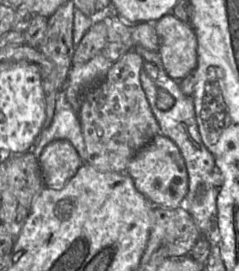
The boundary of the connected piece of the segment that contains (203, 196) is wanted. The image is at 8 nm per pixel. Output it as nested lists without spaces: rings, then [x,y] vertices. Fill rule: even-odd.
[[[139,45],[131,50],[134,50],[141,55],[145,62],[155,64],[159,70],[158,78],[152,80],[142,67],[140,72],[140,82],[151,111],[159,124],[160,133],[171,139],[177,145],[185,161],[188,172],[189,189],[188,194],[180,207],[183,207],[193,217],[202,237],[209,238],[212,241],[212,244],[217,243],[216,223],[219,188],[210,184],[210,176],[213,171],[218,168],[216,167],[213,154],[206,148],[201,139],[196,120],[193,96],[183,94],[180,90],[179,81],[172,79],[167,74],[159,52],[150,51]],[[159,90],[165,90],[174,98],[174,105],[169,110],[163,111],[158,108],[157,95]]]

